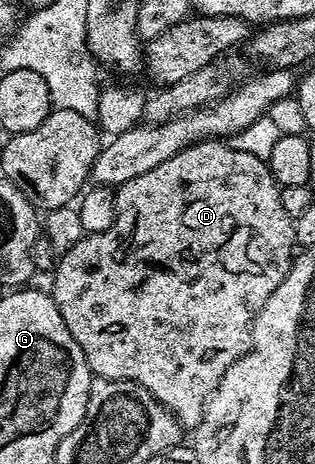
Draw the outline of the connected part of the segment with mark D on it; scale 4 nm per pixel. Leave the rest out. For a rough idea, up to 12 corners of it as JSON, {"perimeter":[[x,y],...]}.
{"perimeter":[[262,158],[116,190],[53,302],[90,374],[196,430],[293,265]]}

